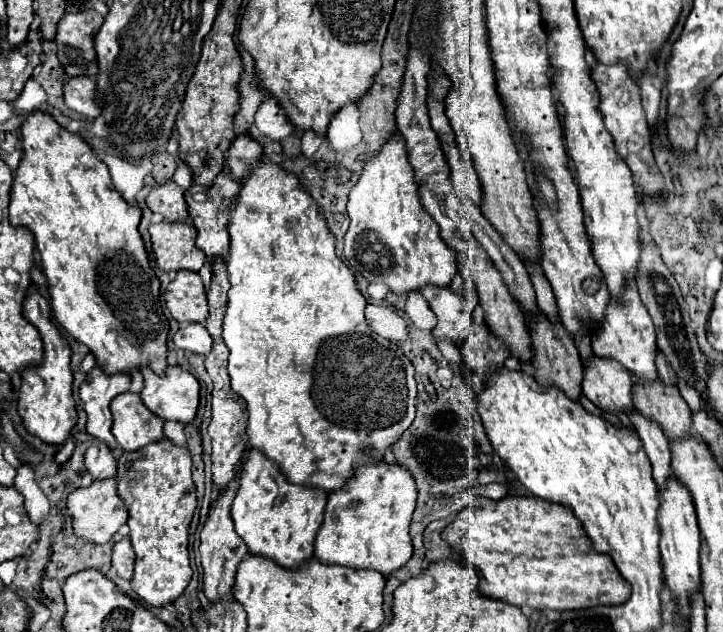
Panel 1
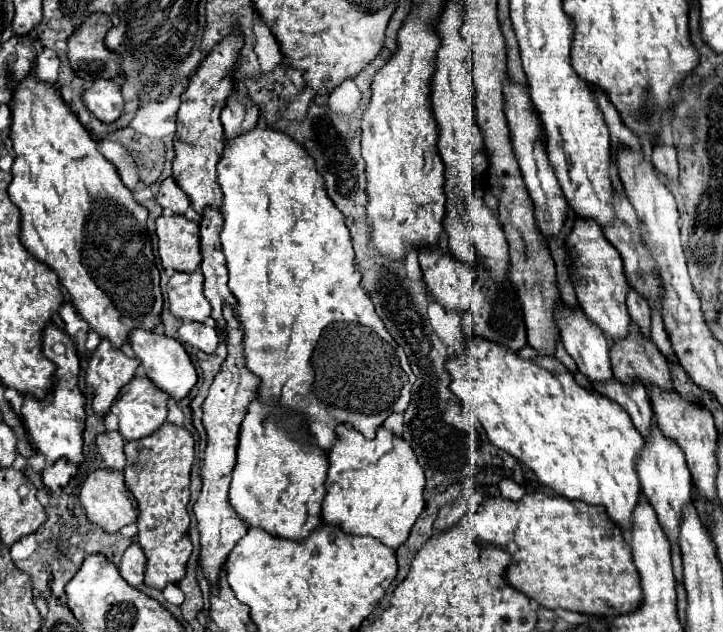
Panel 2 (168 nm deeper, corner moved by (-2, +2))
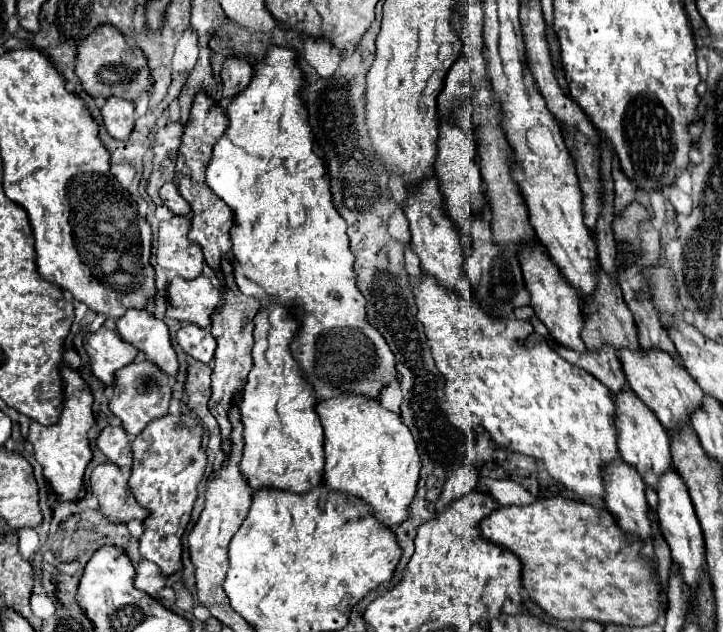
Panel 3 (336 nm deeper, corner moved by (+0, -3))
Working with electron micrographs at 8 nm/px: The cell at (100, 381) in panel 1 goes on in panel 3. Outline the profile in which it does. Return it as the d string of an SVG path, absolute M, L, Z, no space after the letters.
M105 325L93 333L87 333L83 345L89 353L93 375L107 387L113 385L115 371L133 363L137 355L137 349L131 343L123 341L115 329Z

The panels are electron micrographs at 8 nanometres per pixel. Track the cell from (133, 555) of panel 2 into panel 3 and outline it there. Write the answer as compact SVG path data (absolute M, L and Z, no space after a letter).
M145 559L137 563L137 579L135 579L137 589L157 597L157 593L165 587L165 583L167 583L167 577L163 577L161 569L155 563Z

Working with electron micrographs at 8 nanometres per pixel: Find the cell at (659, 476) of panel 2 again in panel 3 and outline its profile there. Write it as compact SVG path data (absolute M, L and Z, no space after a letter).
M627 389L623 397L615 397L615 393L611 393L611 399L615 401L615 427L619 429L619 455L639 471L645 485L655 489L659 477L671 467L669 433L663 429L663 425L659 425L655 413L651 413L651 409L647 409L647 405L643 405L643 401L631 393L631 389Z

